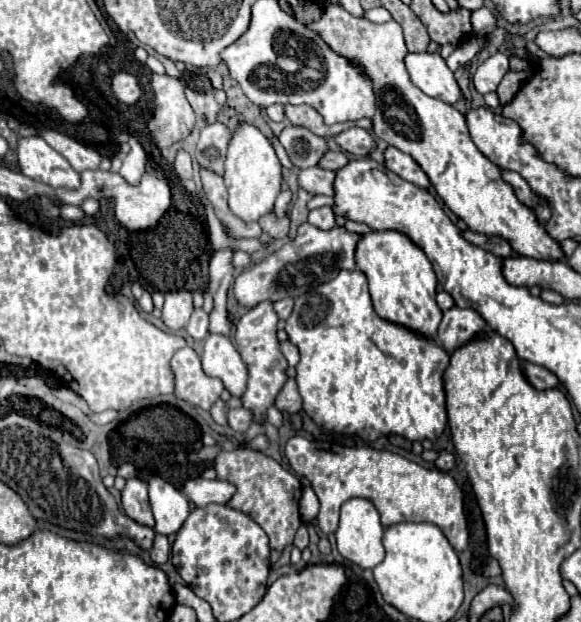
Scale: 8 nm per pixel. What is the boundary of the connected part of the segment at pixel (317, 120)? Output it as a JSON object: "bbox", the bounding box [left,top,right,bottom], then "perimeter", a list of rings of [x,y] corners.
{"bbox":[285,104,353,138],"perimeter":[[[287,104],[285,106],[285,116],[289,118],[291,124],[305,126],[311,132],[315,132],[319,136],[327,136],[327,138],[329,136],[337,136],[339,132],[343,132],[343,130],[347,130],[347,128],[353,126],[351,122],[339,122],[339,124],[329,126],[329,124],[323,122],[323,116],[315,108],[311,108],[307,104],[303,104],[303,106],[291,106],[291,104]]]}

